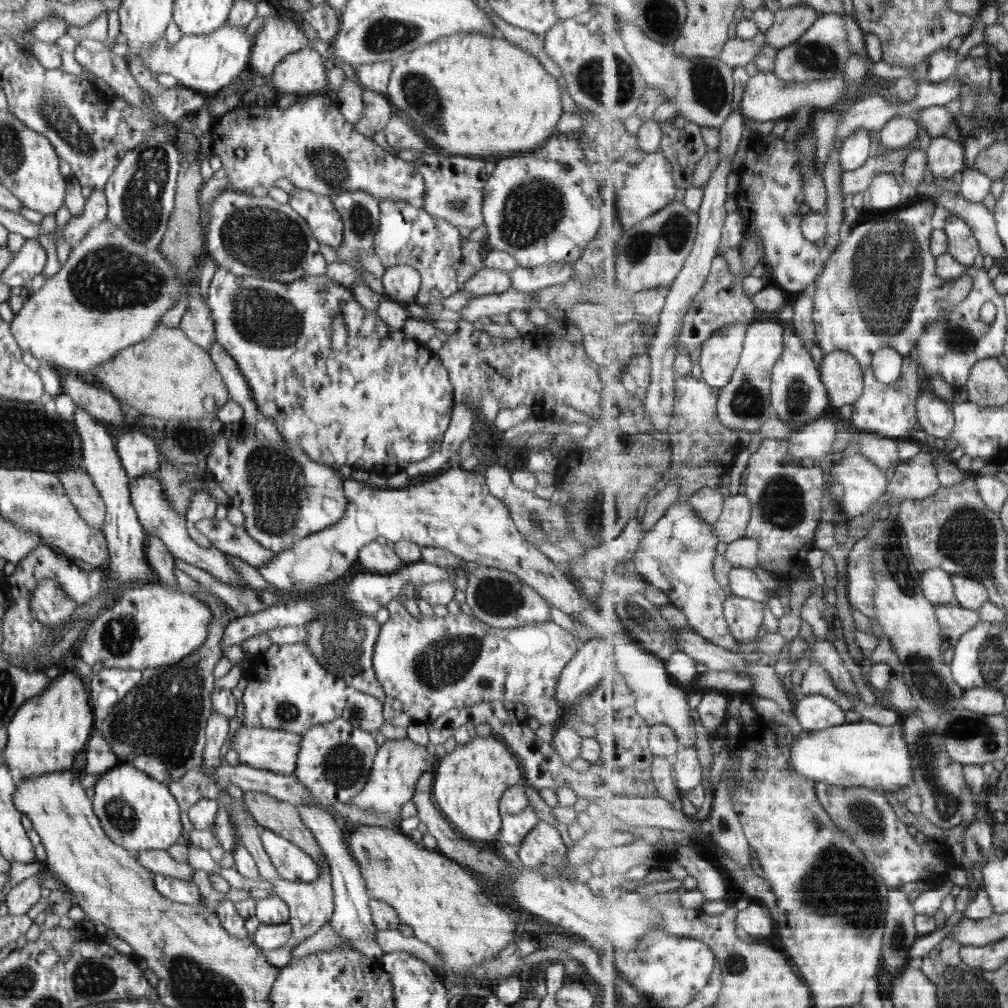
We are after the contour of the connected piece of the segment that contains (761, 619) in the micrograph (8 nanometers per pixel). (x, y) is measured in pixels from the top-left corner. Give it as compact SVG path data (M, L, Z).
M732 595L726 602L728 621L741 643L758 640L762 626L765 626L766 608L764 602L737 595Z

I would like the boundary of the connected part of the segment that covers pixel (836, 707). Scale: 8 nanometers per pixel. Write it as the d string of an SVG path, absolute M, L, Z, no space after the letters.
M820 692L808 696L799 695L797 714L809 730L821 731L851 722L846 710L836 700Z

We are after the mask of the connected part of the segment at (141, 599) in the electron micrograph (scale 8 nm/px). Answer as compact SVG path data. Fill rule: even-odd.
M161 583L143 584L126 588L111 605L104 608L95 620L88 623L80 644L79 656L88 666L100 664L102 668L141 670L176 664L180 659L196 652L208 638L208 626L212 624L212 610L206 602L194 594L170 590Z

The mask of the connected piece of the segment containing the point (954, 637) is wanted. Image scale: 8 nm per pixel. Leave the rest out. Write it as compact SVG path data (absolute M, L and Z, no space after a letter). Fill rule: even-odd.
M940 604L937 610L942 629L945 630L945 640L949 640L953 647L983 622L979 610L965 608L959 604Z

